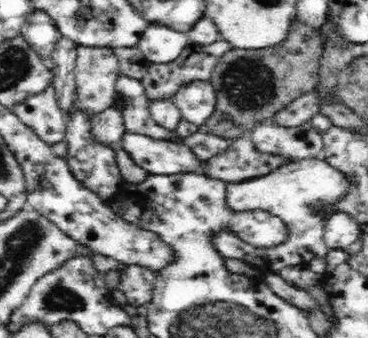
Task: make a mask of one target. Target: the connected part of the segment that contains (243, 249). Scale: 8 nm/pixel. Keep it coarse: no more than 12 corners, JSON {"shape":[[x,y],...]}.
{"shape":[[322,157],[226,183],[234,215],[281,219],[288,240],[256,248],[220,229],[224,259],[278,272],[325,258],[329,213],[350,180]]}

